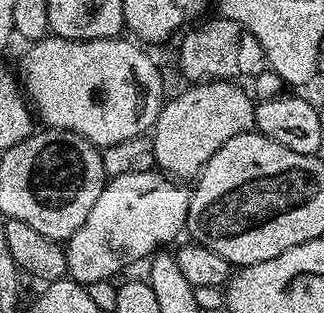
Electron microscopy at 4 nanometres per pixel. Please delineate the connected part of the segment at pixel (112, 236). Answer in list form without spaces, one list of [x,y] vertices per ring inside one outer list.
[[[152,169],[143,172],[127,172],[108,178],[101,197],[89,209],[85,225],[66,240],[67,275],[76,283],[114,280],[118,271],[126,269],[138,259],[146,260],[155,255],[165,243],[171,243],[184,234],[187,214],[191,204],[191,191],[172,176]]]

